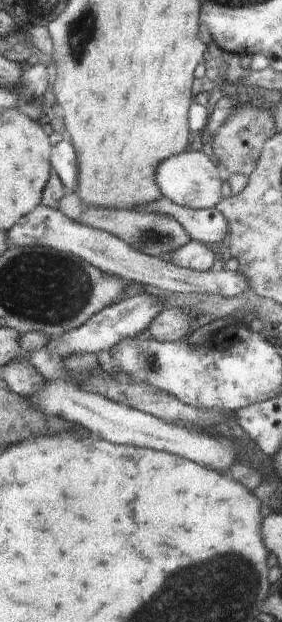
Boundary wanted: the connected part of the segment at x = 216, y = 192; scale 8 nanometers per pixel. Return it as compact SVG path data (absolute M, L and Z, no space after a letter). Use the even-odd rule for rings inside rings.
M208 150L182 151L166 159L157 169L157 185L163 197L176 205L194 210L214 209L222 201L224 172L216 164Z

